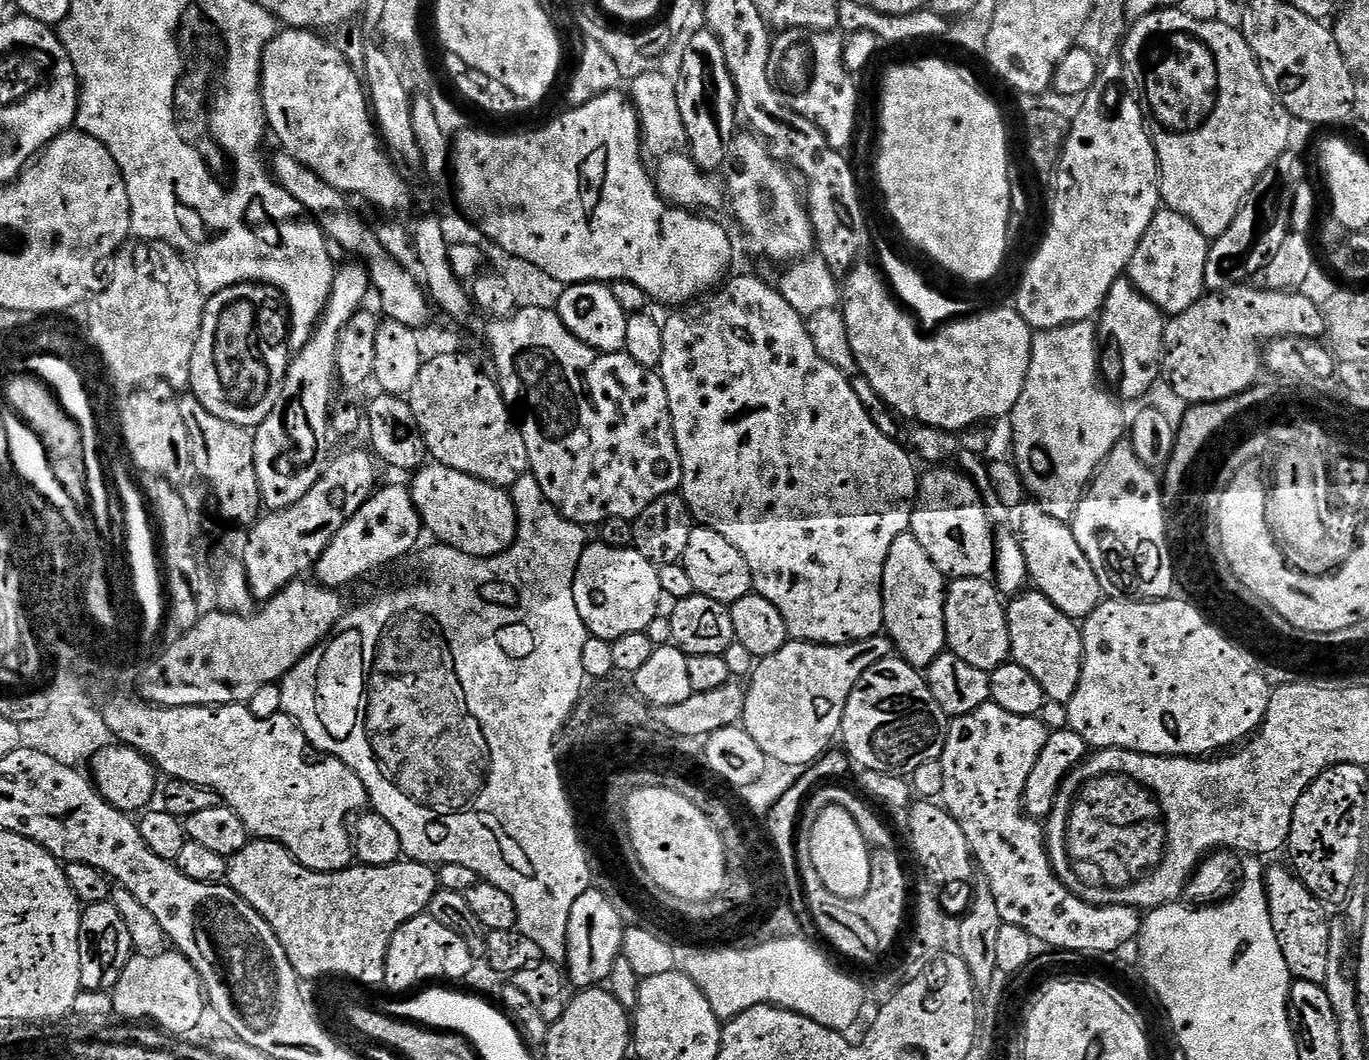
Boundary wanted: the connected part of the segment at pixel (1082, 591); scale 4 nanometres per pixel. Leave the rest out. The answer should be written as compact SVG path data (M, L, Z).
M1036 502L1025 503L1023 512L1018 532L1022 537L1031 583L1071 620L1087 620L1106 596L1100 573L1094 570L1090 558L1082 546L1078 546L1078 538L1074 538L1071 527L1065 521L1054 518Z

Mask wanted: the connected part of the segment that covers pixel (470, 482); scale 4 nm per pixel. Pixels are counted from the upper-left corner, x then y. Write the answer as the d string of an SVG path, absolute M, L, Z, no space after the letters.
M435 462L425 464L416 472L410 487L423 527L427 531L429 528L439 543L462 550L462 554L497 556L516 541L518 504L508 497L505 489Z

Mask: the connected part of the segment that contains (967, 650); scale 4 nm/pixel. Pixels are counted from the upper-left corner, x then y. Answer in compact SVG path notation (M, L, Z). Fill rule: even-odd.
M991 579L952 580L946 588L944 613L948 639L947 651L962 658L962 662L970 662L970 666L978 666L978 670L989 674L998 666L1009 663L1012 642L1008 625L1008 609L1000 589Z

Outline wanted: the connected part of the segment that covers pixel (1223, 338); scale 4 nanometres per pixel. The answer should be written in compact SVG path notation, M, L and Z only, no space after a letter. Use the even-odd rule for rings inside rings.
M1240 282L1211 294L1201 296L1190 310L1171 317L1164 326L1162 372L1189 405L1225 400L1257 383L1265 342L1277 336L1325 335L1321 305L1303 296L1300 290L1277 290Z

